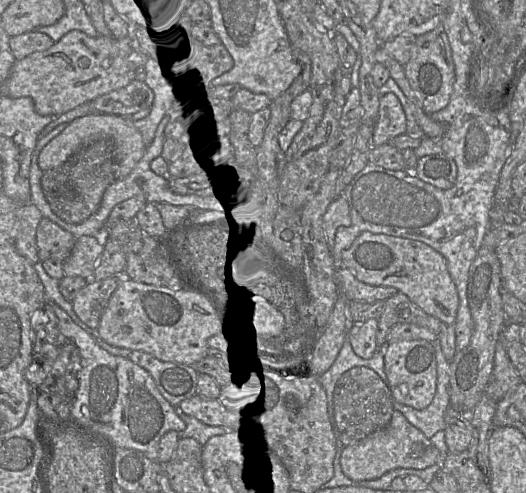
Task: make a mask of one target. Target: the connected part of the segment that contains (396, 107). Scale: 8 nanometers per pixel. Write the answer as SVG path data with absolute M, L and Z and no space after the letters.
M394 93L380 95L378 116L371 137L372 146L388 143L406 131L406 117L399 99Z

